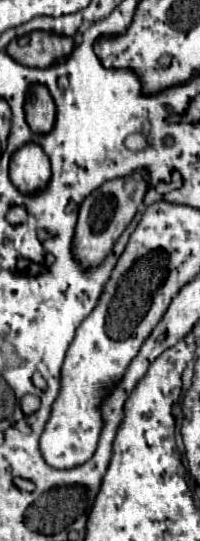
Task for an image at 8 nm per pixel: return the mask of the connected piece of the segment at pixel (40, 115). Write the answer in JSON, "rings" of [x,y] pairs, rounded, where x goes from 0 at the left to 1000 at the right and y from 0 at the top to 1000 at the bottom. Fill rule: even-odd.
{"rings":[[[190,155],[170,163],[170,177],[130,185],[120,207],[130,207],[130,226],[170,248],[230,248],[260,240],[280,200],[230,159]]]}

